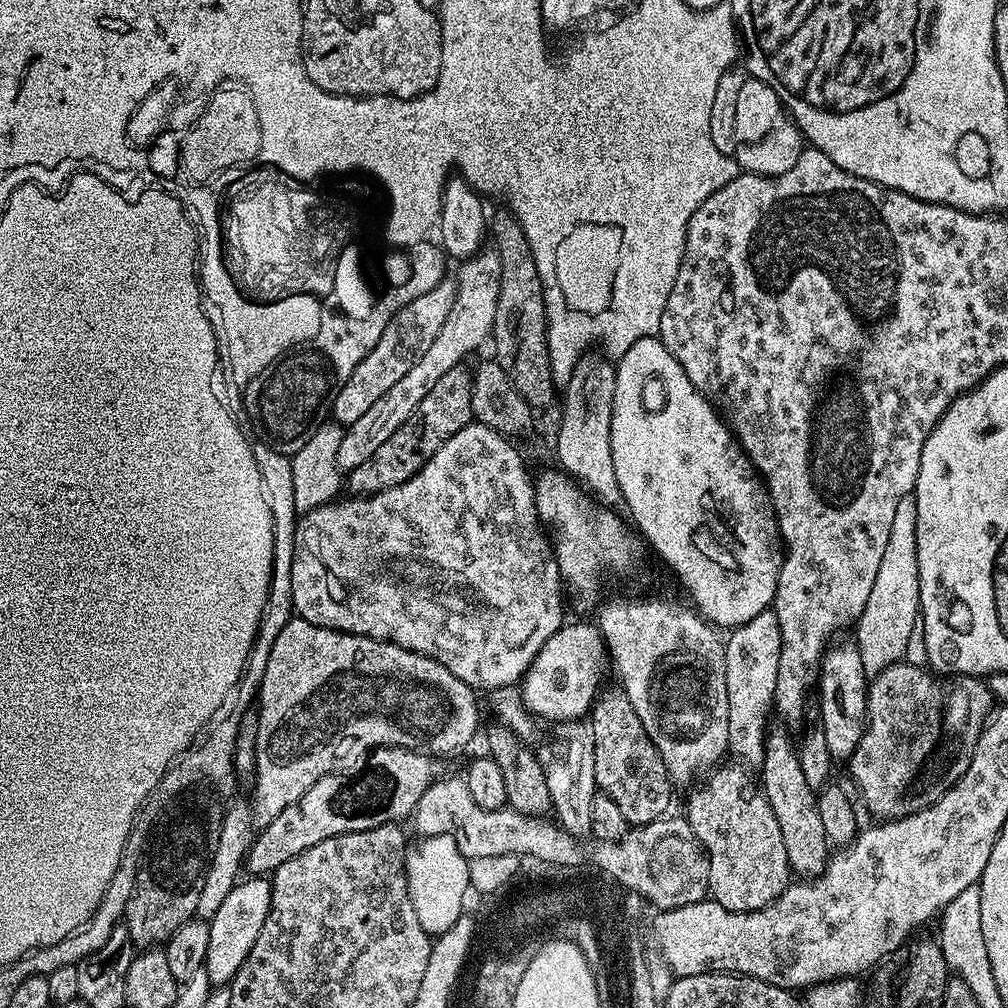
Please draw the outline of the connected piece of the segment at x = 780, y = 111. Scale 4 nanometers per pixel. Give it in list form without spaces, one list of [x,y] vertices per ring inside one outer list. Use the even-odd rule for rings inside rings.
[[[745,78],[742,82],[742,91],[738,94],[738,106],[734,113],[734,139],[736,139],[736,150],[734,159],[744,172],[755,172],[758,176],[781,176],[798,162],[802,151],[802,137],[799,128],[796,127],[792,117],[784,103],[766,86],[766,82]]]

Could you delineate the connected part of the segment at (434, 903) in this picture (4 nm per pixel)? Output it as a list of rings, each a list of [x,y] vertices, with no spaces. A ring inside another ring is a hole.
[[[426,836],[407,849],[404,869],[408,875],[408,893],[414,902],[414,914],[422,922],[422,930],[439,934],[450,930],[460,921],[464,908],[464,895],[469,895],[468,857],[462,855],[454,838],[449,836]]]

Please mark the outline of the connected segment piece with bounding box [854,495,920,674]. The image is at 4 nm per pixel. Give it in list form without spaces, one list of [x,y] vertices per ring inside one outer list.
[[[915,495],[902,498],[898,510],[894,510],[894,522],[890,526],[890,539],[878,565],[878,578],[874,578],[874,590],[866,598],[866,606],[854,625],[854,643],[862,658],[862,666],[868,674],[880,672],[886,666],[899,664],[908,652],[912,635],[917,635],[920,620],[920,583],[918,582],[918,558],[916,557],[916,527],[918,510]]]

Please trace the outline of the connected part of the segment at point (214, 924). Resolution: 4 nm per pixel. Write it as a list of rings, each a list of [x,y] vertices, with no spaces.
[[[264,878],[247,879],[241,879],[235,888],[230,890],[218,912],[210,917],[209,945],[203,970],[208,976],[208,981],[214,986],[231,985],[242,962],[246,962],[246,954],[254,950],[254,942],[258,942],[258,934],[262,934],[262,922],[266,922],[266,914],[270,910],[271,883]]]

